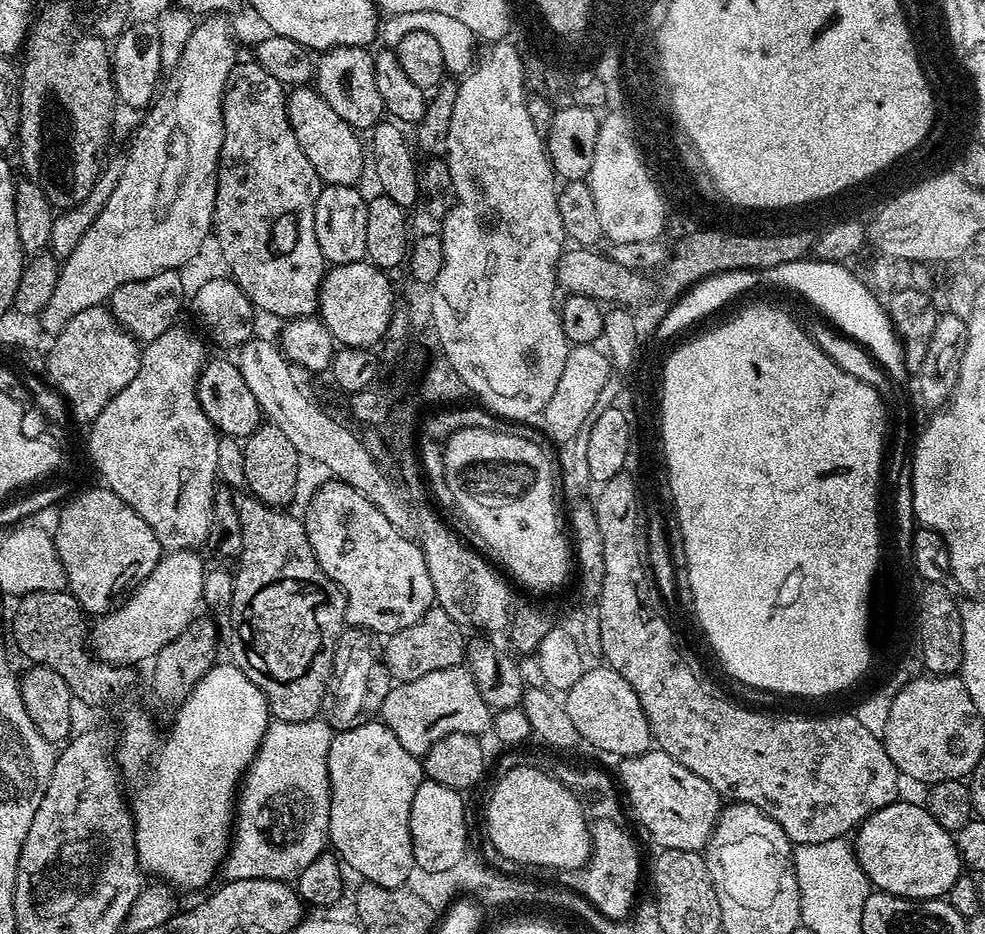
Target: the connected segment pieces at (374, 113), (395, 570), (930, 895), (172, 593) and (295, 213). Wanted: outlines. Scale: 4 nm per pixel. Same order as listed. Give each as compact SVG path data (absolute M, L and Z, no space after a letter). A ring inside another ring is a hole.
M329 48L323 53L324 56L314 64L314 87L321 98L349 124L357 130L371 130L381 123L385 115L382 94L378 94L378 85L374 82L373 53L368 48Z
M329 479L313 495L303 513L302 523L310 538L318 566L344 591L344 600L348 603L346 620L349 625L373 634L381 632L381 637L387 638L406 626L414 626L414 622L418 622L418 618L422 618L422 614L433 607L436 599L434 582L430 582L430 570L419 543L399 532L382 511L376 509L353 486L343 480Z
M897 802L882 806L874 814L867 816L860 827L855 829L854 855L860 868L868 876L873 889L889 892L907 900L938 900L947 897L950 886L962 875L960 855L956 849L953 833L947 832L938 822L934 822L927 807Z
M196 550L165 551L150 575L129 591L123 602L103 613L96 625L91 625L90 648L97 660L121 666L137 666L143 660L151 661L162 646L178 638L186 626L194 623L198 616L196 611L201 610L204 603L206 565L200 554Z
M248 58L248 61L237 62L230 70L230 78L226 82L226 90L224 91L224 119L227 121L224 130L224 141L222 142L222 150L220 151L220 165L216 168L216 209L212 215L212 227L214 229L214 244L220 247L220 252L224 255L224 260L228 263L228 268L232 272L237 272L235 277L236 284L251 298L258 301L259 311L272 312L279 302L280 296L276 292L267 292L264 287L267 286L268 280L277 280L280 288L284 292L288 292L281 298L280 304L284 307L283 319L285 321L298 319L300 316L317 315L320 306L320 284L324 281L326 271L326 261L322 250L318 246L318 238L314 234L314 206L318 202L318 194L322 187L320 175L314 170L314 166L310 166L310 158L306 158L306 154L302 154L302 146L298 146L298 138L294 138L294 130L290 126L288 118L288 105L286 103L286 88L281 84L278 78L274 78L274 74L270 74L261 64L256 63L255 59ZM272 120L280 120L276 124L276 128L272 128Z

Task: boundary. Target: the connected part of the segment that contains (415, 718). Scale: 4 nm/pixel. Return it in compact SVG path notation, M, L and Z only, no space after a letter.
M457 666L446 670L434 670L434 674L422 674L422 678L414 678L403 682L393 683L389 688L386 698L382 702L378 713L379 719L410 750L410 754L417 758L422 758L438 738L446 738L446 734L470 734L480 736L484 731L493 727L493 709L482 698L474 678L468 673L467 667Z

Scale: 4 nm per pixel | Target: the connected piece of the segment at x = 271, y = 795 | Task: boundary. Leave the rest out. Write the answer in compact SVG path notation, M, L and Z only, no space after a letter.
M323 718L306 722L284 722L273 719L260 743L256 757L242 777L242 787L234 805L234 835L222 865L225 881L242 878L295 881L296 877L326 851L330 841L330 774L328 755L334 735Z

